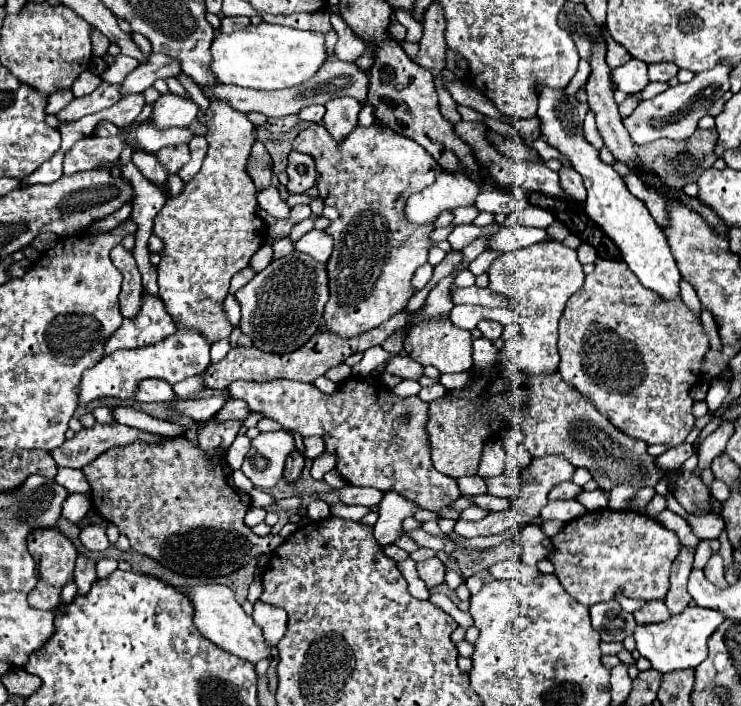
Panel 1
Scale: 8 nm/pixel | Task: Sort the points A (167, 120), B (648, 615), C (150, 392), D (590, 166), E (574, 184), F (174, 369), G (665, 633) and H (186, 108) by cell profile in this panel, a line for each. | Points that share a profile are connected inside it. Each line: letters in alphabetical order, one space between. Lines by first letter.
A H
B
C
D
E
F
G

